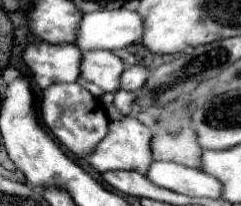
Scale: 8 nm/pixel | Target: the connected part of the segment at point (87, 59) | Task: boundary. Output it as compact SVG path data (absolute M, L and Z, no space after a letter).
M87 51L81 57L81 75L77 79L79 85L87 87L87 91L95 97L103 93L115 93L119 75L123 71L121 59L117 59L109 51Z

